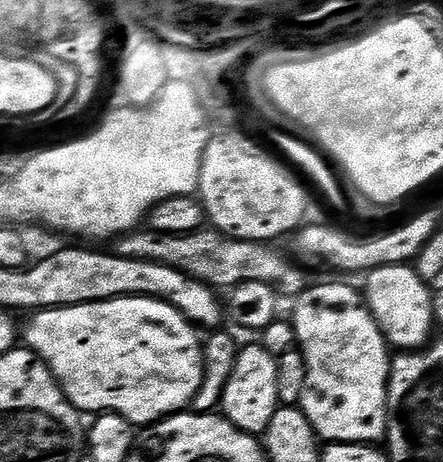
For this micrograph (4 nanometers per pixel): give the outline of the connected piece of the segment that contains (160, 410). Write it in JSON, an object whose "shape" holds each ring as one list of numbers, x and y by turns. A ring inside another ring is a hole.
{"shape":[[119,296,69,308,41,308,29,316,32,317,28,325,22,328,23,343,52,369,68,403,81,413,117,412,134,426,156,424,167,416,185,411,194,394,198,394,198,386,202,386,204,349,201,337,196,337,197,329,192,321,166,300]]}

